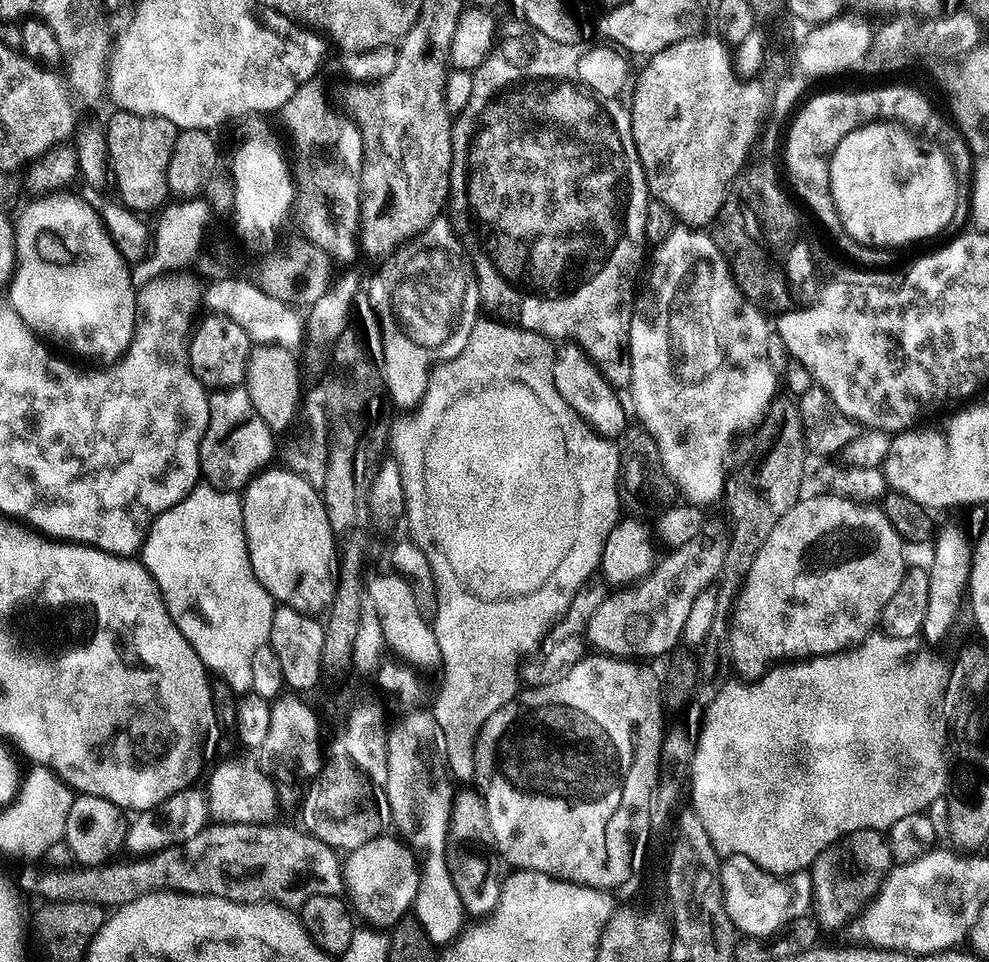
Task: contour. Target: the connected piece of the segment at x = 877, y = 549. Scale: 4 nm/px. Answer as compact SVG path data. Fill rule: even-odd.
M837 494L808 496L797 500L766 534L762 550L754 554L754 566L736 596L728 630L728 650L733 669L741 677L764 675L777 662L799 662L813 656L830 656L856 647L877 631L886 602L902 586L906 542L890 526L883 507L859 503Z

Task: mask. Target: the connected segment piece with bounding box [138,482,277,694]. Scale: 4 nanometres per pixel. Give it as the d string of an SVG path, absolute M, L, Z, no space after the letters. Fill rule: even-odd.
M207 482L197 483L196 487L184 495L183 500L170 506L170 510L166 510L153 520L152 525L144 533L144 543L138 556L154 578L170 618L174 618L176 625L185 632L186 642L197 648L201 656L210 657L213 669L244 668L244 672L226 673L222 680L232 693L248 694L252 692L254 682L252 656L258 654L262 646L261 641L256 641L256 635L259 632L260 635L267 633L269 619L277 605L271 594L262 586L262 582L258 582L250 566L240 502L241 497L235 492L224 492ZM191 620L196 620L197 636L191 632Z

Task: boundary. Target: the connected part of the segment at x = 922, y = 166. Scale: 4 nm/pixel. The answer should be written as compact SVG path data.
M873 122L863 124L858 130L854 130L850 134L846 134L846 138L842 138L842 142L838 142L838 146L832 155L830 162L830 178L828 179L828 191L832 193L834 198L834 206L840 215L840 221L844 227L844 231L851 240L857 240L863 244L870 245L871 248L886 248L896 250L899 244L912 244L915 240L928 240L931 236L936 236L952 219L956 216L956 172L952 169L952 160L939 148L936 144L931 144L928 140L916 141L911 131L905 128L903 124L897 122Z

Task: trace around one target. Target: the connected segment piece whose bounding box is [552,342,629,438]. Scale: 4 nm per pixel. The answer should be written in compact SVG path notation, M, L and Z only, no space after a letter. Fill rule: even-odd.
M564 342L555 349L552 357L554 370L554 386L558 386L558 394L562 394L565 402L587 422L595 432L609 438L616 438L625 431L629 423L624 413L624 404L620 401L621 393L612 387L598 370L598 366L575 342Z

